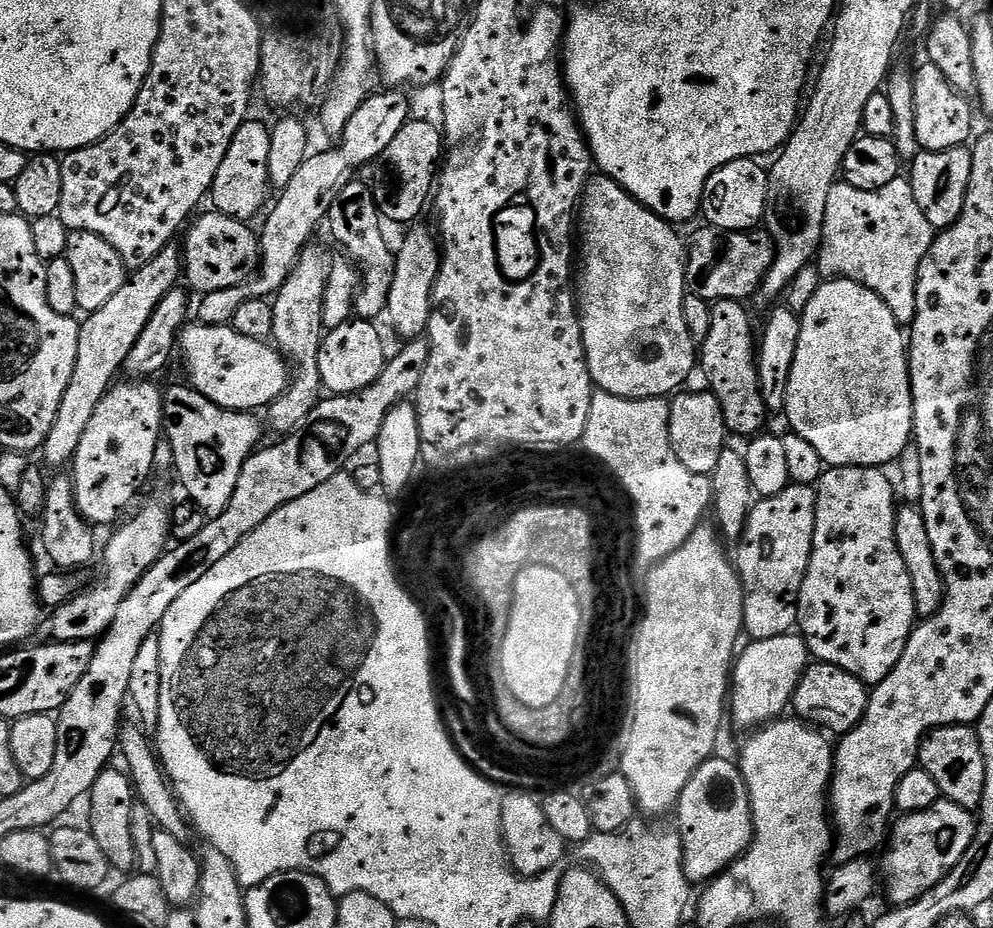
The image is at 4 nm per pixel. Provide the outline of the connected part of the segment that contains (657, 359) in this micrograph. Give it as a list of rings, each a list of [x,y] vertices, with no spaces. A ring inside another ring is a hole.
[[[596,174],[584,185],[584,195],[578,205],[578,252],[584,255],[584,265],[578,268],[578,311],[580,329],[584,339],[584,349],[588,359],[588,372],[592,375],[592,383],[601,392],[609,392],[627,400],[650,400],[668,398],[677,390],[683,389],[691,374],[692,368],[698,364],[698,344],[692,339],[690,330],[686,330],[686,318],[682,318],[682,302],[686,295],[686,252],[682,240],[672,236],[673,225],[662,217],[654,215],[650,209],[642,206],[618,182],[603,174]]]

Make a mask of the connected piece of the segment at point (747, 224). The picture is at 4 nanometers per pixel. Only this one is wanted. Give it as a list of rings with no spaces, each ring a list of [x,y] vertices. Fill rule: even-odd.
[[[745,158],[726,162],[706,182],[702,193],[702,216],[705,216],[707,223],[721,232],[746,232],[749,233],[761,227],[764,213],[768,210],[768,168],[760,165],[761,161],[756,158]]]

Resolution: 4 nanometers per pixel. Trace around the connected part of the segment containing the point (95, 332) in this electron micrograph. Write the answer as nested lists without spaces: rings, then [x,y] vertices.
[[[176,246],[163,248],[154,259],[135,269],[103,306],[83,317],[78,334],[78,358],[70,374],[70,386],[66,386],[66,394],[62,394],[62,406],[58,406],[54,426],[50,426],[50,434],[44,439],[42,455],[50,467],[71,465],[78,442],[82,442],[82,434],[86,434],[94,410],[98,410],[98,402],[102,402],[121,375],[130,350],[134,350],[134,342],[138,342],[138,334],[146,330],[146,322],[150,322],[150,314],[154,314],[158,302],[162,302],[168,291],[177,287],[181,280],[181,249]]]

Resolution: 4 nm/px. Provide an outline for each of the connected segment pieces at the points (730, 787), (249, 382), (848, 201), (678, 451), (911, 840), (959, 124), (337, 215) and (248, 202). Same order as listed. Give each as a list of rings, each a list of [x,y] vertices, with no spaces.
[[[713,758],[701,766],[698,771],[686,782],[680,795],[680,803],[674,809],[676,816],[675,827],[680,834],[682,850],[684,851],[684,873],[693,884],[703,885],[715,876],[720,875],[735,860],[748,851],[752,842],[752,807],[748,801],[748,787],[744,785],[744,776],[735,763],[728,760]]]
[[[199,322],[189,323],[178,337],[178,352],[184,355],[184,368],[188,371],[187,383],[210,402],[232,412],[251,413],[256,410],[252,408],[267,409],[288,388],[290,369],[279,351],[271,343],[238,334],[231,326],[219,328]]]
[[[896,177],[889,185],[872,191],[858,191],[856,187],[840,180],[833,184],[826,200],[816,267],[825,279],[856,281],[874,291],[886,302],[887,308],[900,326],[906,328],[916,316],[917,270],[935,237],[936,230],[930,226],[925,214],[919,209],[913,196],[911,181],[907,177]]]
[[[679,391],[670,401],[670,418],[668,433],[670,434],[671,449],[678,457],[678,462],[686,470],[699,476],[709,476],[714,467],[718,466],[721,454],[726,450],[728,431],[720,403],[711,391],[688,392]]]
[[[943,798],[926,810],[909,812],[899,818],[900,821],[897,819],[891,825],[884,868],[882,864],[882,876],[888,879],[888,900],[892,906],[914,902],[938,886],[938,882],[958,866],[976,837],[977,817],[969,809]]]
[[[927,62],[921,64],[920,69],[915,69],[912,78],[914,82],[914,130],[918,134],[921,149],[925,152],[941,152],[951,148],[965,147],[973,139],[972,108],[968,105],[969,97],[965,93],[956,92],[954,86],[946,82],[946,74],[942,74],[938,66]]]
[[[353,178],[348,184],[344,184],[338,198],[334,198],[330,206],[326,228],[332,231],[333,238],[348,251],[344,251],[347,259],[358,269],[359,287],[354,303],[355,315],[362,320],[375,321],[376,316],[385,315],[388,306],[390,286],[394,286],[396,257],[393,249],[388,249],[388,244],[384,241],[384,232],[380,229],[381,213],[377,208],[373,189],[369,185],[368,188],[360,178]]]
[[[249,119],[234,134],[234,142],[230,142],[230,150],[226,150],[226,158],[222,158],[222,166],[218,166],[218,174],[212,183],[210,204],[215,211],[235,220],[252,222],[256,215],[261,215],[260,207],[267,205],[270,181],[270,138],[272,137],[267,123]]]

